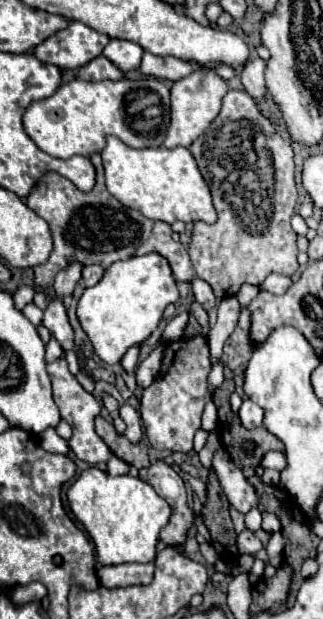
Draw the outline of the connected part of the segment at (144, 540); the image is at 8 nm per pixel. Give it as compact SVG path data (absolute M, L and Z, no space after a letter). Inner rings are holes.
M89 467L67 489L67 501L75 519L83 523L93 539L101 565L149 563L155 559L159 531L169 523L171 507L149 483L131 475L111 477L97 467Z

